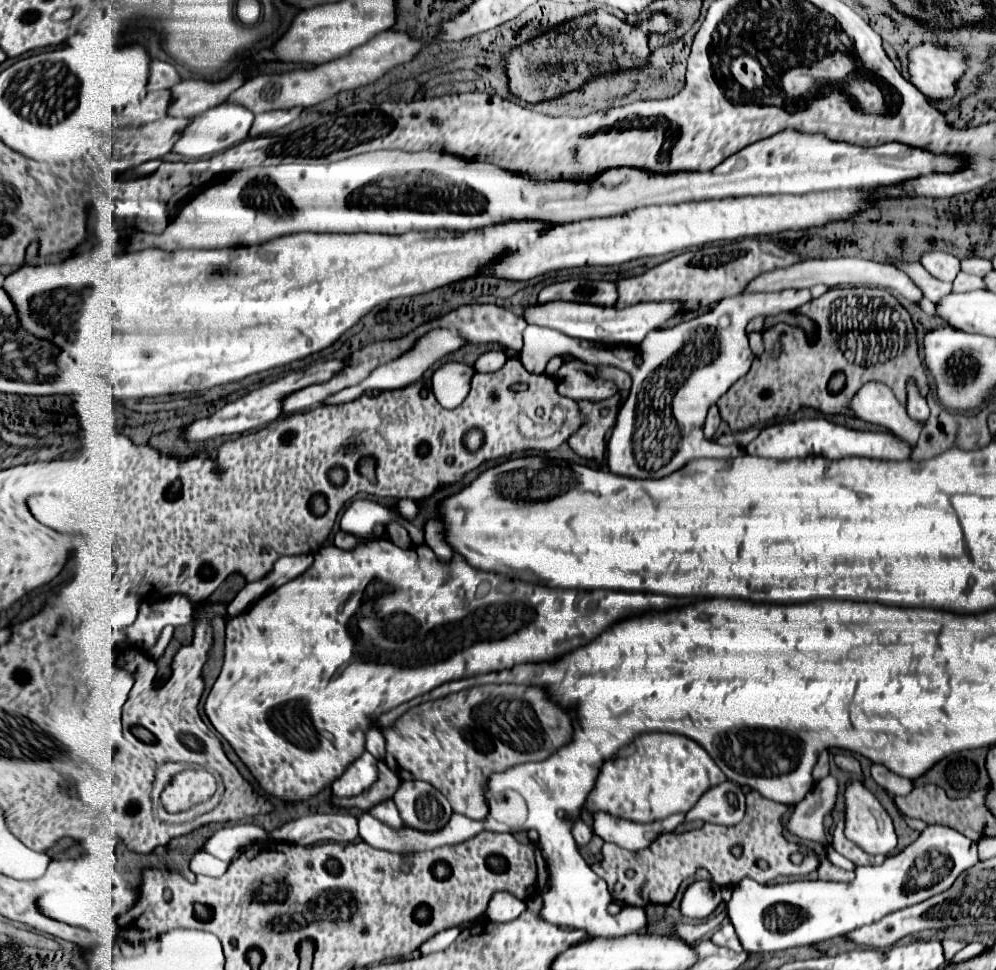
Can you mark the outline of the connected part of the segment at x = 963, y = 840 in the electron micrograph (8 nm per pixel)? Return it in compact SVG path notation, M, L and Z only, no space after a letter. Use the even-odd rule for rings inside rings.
M927 825L915 842L901 854L887 856L881 866L857 866L857 876L849 884L823 880L759 884L745 878L733 888L727 916L747 952L777 952L819 944L949 890L961 872L979 862L977 848L971 850L971 846L973 842L967 836L949 826Z

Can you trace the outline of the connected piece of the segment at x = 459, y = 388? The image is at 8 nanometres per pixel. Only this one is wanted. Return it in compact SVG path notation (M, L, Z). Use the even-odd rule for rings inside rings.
M443 362L431 376L431 388L443 408L457 408L469 394L473 368L461 362Z

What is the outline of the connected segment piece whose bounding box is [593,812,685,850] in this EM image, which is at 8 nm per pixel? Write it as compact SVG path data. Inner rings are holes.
M599 812L593 814L593 830L597 836L601 836L605 842L613 842L625 850L643 850L645 846L651 844L651 838L647 836L649 832L661 834L661 832L673 832L683 820L685 814L673 814L661 822L651 822L651 824L639 824L631 822L625 818L617 818L609 812Z

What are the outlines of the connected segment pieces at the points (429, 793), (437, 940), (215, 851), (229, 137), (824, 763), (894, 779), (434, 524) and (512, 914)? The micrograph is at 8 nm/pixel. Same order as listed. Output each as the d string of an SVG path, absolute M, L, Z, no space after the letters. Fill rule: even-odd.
M405 780L393 796L403 822L411 828L433 832L449 822L453 814L447 798L429 782Z
M449 928L445 932L439 932L437 936L433 936L431 940L427 940L419 950L421 954L431 954L431 952L439 952L439 950L445 950L449 947L451 942L455 942L455 938L459 936L459 928Z
M235 824L235 826L223 826L213 836L205 840L201 846L203 852L219 858L219 860L235 860L245 848L249 848L253 842L267 840L269 832L255 824Z
M227 102L227 104L215 106L209 112L203 112L199 116L195 116L195 120L187 126L187 130L183 130L183 136L175 144L173 152L181 154L189 160L199 160L199 158L205 158L205 156L219 154L219 152L247 140L247 134L253 126L253 120L255 120L255 114L241 104L229 104Z
M821 752L817 764L815 764L815 770L813 770L813 778L815 780L821 780L829 774L829 758L827 758L827 752Z
M873 764L873 766L871 766L871 776L873 776L873 780L875 780L881 788L893 792L895 796L907 796L907 794L913 790L913 782L903 780L903 778L899 778L899 776L891 774L891 772L885 770L883 766Z
M431 518L425 526L425 542L429 544L429 548L441 558L441 560L451 560L453 552L451 546L445 540L445 524L437 518Z
M497 892L491 902L489 908L485 912L489 922L495 924L503 924L503 922L511 922L515 920L519 914L523 914L527 910L527 904L523 900L517 900L515 896L507 894L507 892Z

